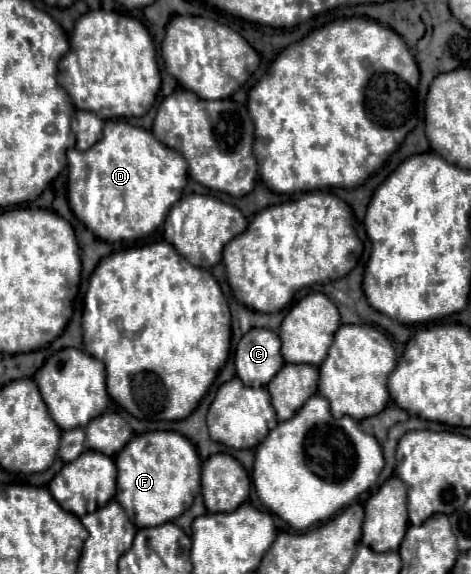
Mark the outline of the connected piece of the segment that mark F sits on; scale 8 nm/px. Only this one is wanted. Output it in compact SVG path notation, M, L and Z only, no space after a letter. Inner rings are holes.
M148 431L132 437L114 463L118 469L116 501L140 529L174 521L200 491L200 455L192 441L176 431Z

